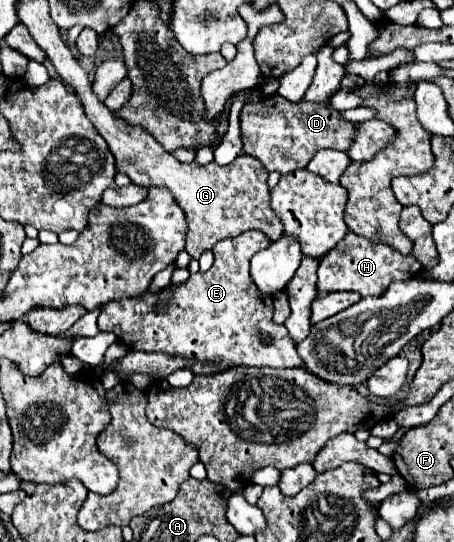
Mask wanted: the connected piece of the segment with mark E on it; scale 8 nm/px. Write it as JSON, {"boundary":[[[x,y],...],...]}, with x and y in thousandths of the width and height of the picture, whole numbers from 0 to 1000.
{"boundary":[[[546,424],[511,443],[489,443],[467,458],[471,487],[463,498],[427,502],[410,520],[374,524],[348,539],[317,539],[304,550],[269,550],[229,561],[216,583],[216,605],[225,613],[256,616],[282,646],[374,653],[410,664],[476,672],[489,683],[502,683],[511,675],[656,679],[665,675],[665,664],[652,649],[652,635],[634,620],[630,601],[608,598],[599,590],[604,572],[581,561],[577,542],[568,539],[559,517],[551,513],[551,476],[595,450],[599,450],[595,439],[586,439],[568,424]]]}

